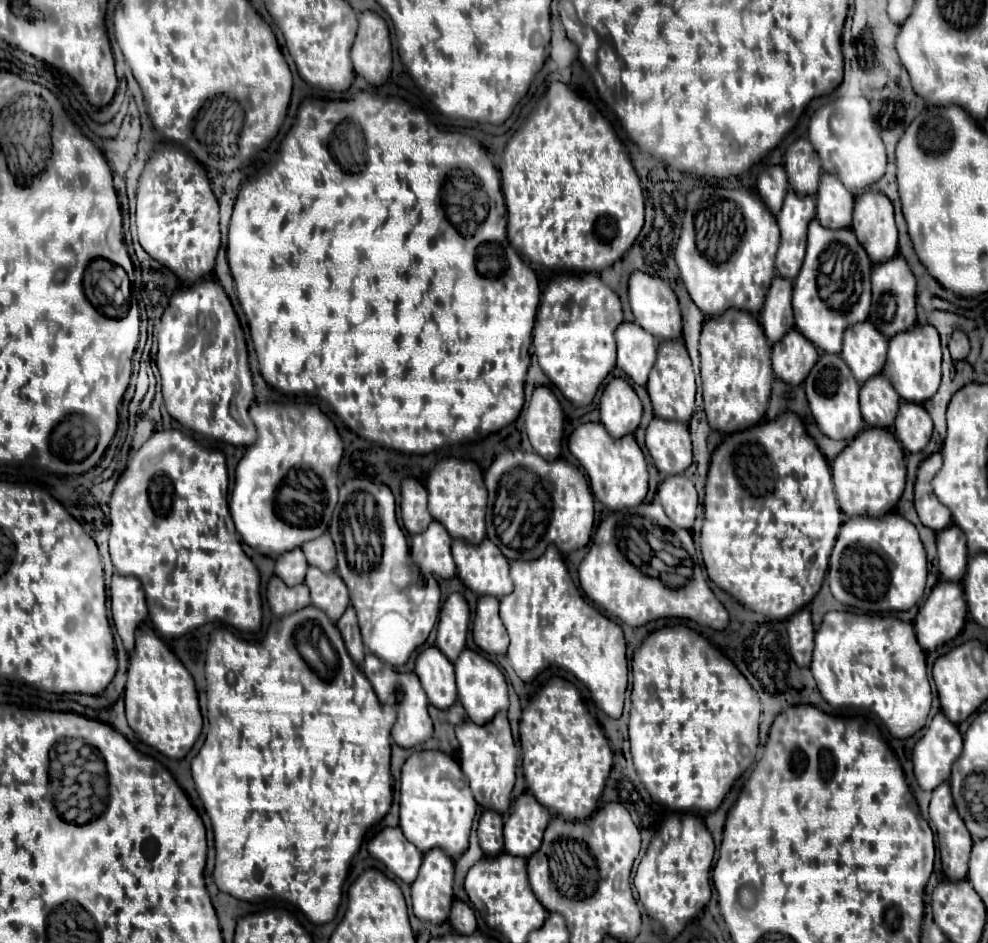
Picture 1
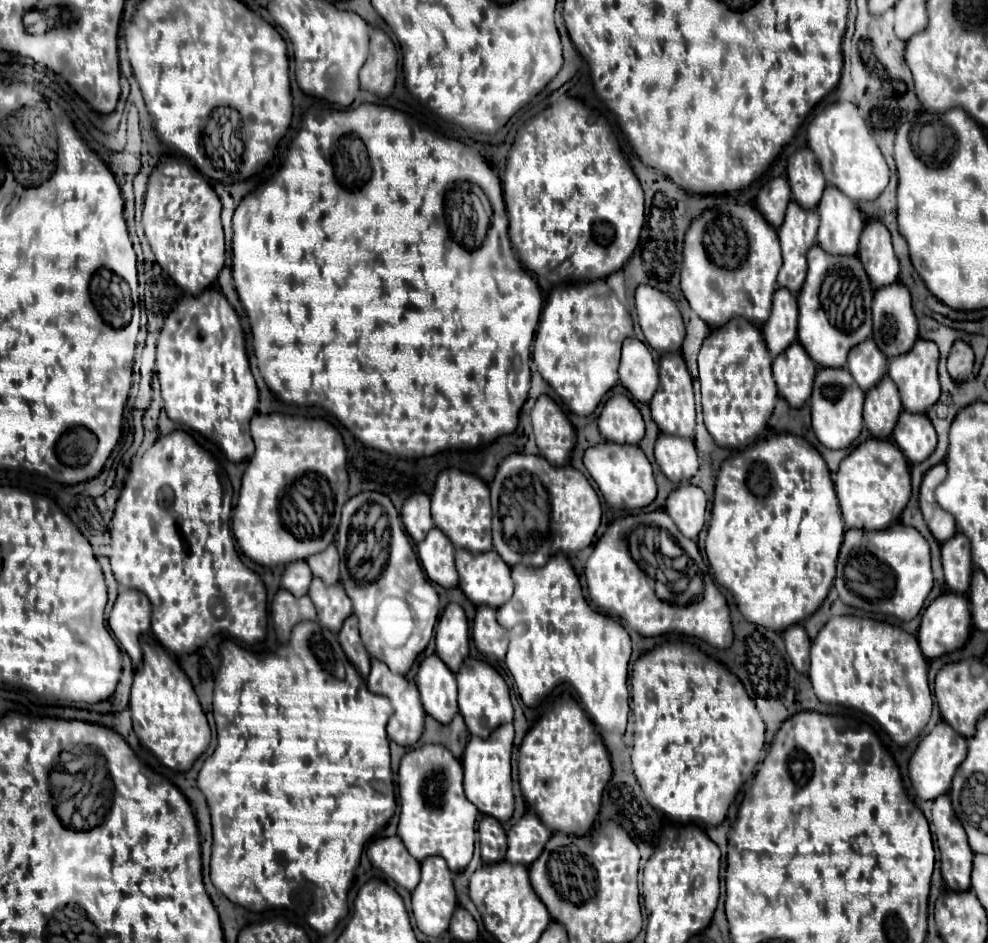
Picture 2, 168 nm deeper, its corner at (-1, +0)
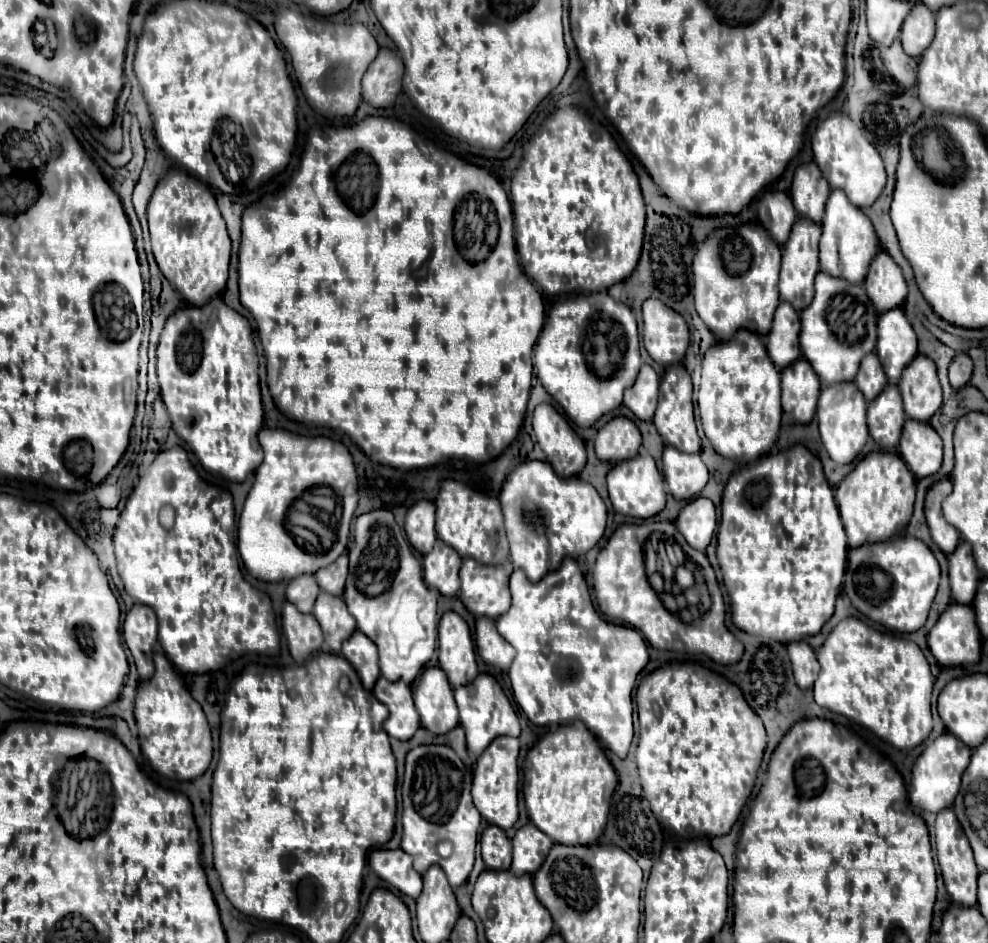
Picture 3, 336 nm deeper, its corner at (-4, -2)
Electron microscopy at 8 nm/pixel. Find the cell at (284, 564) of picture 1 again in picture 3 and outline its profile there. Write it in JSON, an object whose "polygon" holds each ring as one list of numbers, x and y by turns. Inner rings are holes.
{"polygon":[[304,574,304,576,298,576,298,578,288,582,286,600,292,602,302,614,312,614,312,608,314,608,314,602,318,598,318,592,320,592,320,588,318,588,314,576]]}

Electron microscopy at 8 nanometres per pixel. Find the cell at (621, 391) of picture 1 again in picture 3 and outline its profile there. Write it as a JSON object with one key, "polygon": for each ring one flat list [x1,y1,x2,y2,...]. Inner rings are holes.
{"polygon":[[612,418,606,426,602,426,596,434,596,456,602,462,610,462,612,466,638,456,642,444,642,436,636,424,628,418]]}

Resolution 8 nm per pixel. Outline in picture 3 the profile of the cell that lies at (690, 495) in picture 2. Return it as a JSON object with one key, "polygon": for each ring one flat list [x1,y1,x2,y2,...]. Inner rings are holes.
{"polygon":[[700,496,686,504,676,520,676,528,692,548,704,552,716,532,716,512,712,500]]}

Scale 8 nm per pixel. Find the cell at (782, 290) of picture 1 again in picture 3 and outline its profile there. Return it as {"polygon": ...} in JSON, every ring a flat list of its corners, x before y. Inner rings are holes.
{"polygon":[[782,302,774,314,774,324,766,340,768,354,780,370,802,358,798,336,800,336,800,316,788,302]]}

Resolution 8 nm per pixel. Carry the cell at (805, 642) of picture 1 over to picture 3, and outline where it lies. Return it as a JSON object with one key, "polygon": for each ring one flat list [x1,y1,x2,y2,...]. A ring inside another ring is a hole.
{"polygon":[[800,640,800,642,788,644,788,654,790,654,794,680,796,680,798,688,802,688,802,690,812,688,818,678,818,670,820,670,814,650,804,640]]}

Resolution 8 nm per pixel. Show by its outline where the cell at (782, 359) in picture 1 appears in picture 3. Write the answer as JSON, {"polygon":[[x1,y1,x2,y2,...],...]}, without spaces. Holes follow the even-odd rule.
{"polygon":[[800,358,782,370,782,410,798,424,810,424,820,394,820,378,810,364]]}

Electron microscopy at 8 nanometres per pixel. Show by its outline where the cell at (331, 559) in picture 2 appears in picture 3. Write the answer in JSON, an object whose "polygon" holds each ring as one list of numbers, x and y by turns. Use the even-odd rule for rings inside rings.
{"polygon":[[342,554,342,558,338,558,338,562,318,570,318,574,314,574,318,586,334,596,342,596,344,592,344,584,346,584,346,576,348,576,348,556]]}

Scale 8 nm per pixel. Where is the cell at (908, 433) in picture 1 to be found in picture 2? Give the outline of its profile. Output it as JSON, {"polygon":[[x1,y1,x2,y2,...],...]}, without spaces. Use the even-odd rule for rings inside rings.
{"polygon":[[907,410,901,412,893,438,911,464,923,462,937,444,937,434,931,420,925,414,913,414]]}

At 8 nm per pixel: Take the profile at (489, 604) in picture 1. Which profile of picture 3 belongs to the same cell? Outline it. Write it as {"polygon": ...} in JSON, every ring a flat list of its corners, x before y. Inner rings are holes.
{"polygon":[[492,618,476,620,476,646,478,646,480,658,486,664,498,666,502,670,508,670,516,656,516,650,498,634]]}

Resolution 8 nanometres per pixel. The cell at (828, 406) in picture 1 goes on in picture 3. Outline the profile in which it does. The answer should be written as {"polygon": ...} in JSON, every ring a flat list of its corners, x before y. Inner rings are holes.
{"polygon":[[842,382,842,386,826,386,818,400,818,424,820,436,826,452,830,458,844,466,854,462,854,458,862,452,868,440,868,426,866,426,866,398,854,386,854,382]]}

